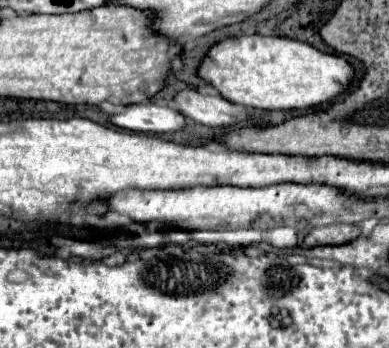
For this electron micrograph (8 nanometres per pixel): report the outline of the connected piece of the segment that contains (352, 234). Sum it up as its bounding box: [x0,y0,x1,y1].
[304,225,360,247]

